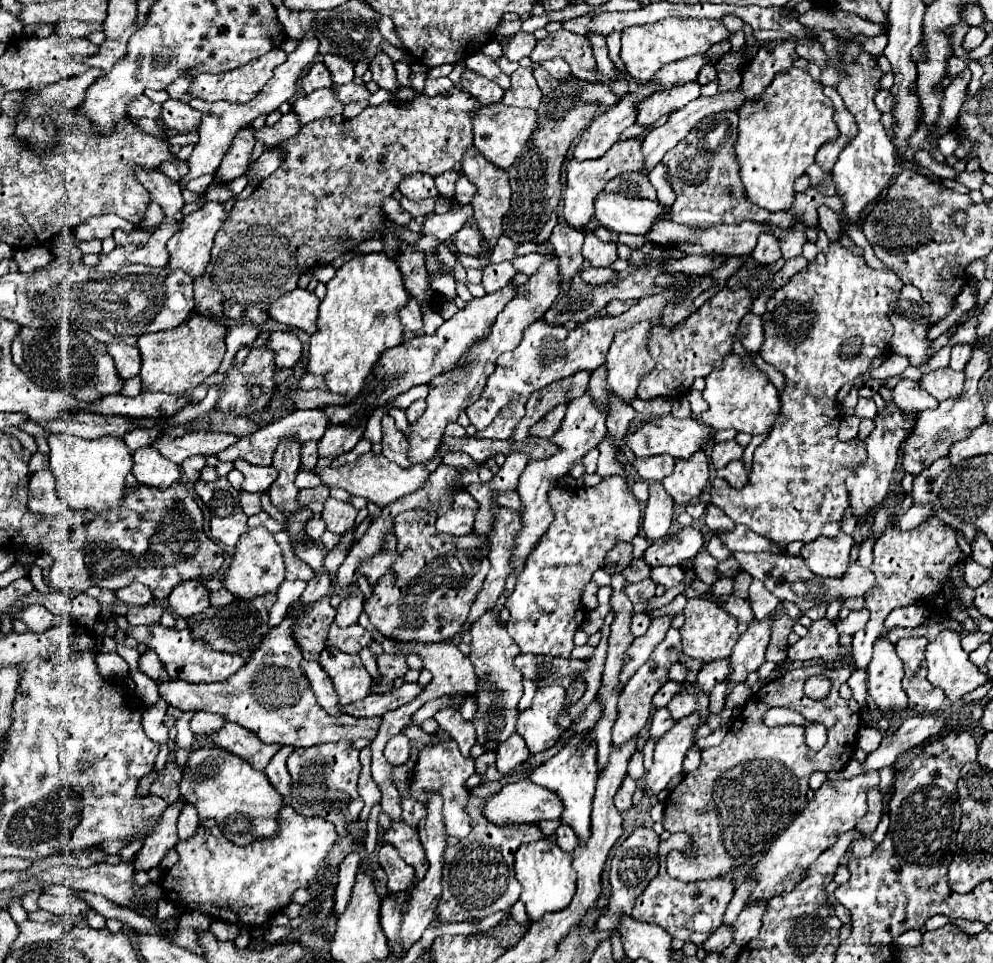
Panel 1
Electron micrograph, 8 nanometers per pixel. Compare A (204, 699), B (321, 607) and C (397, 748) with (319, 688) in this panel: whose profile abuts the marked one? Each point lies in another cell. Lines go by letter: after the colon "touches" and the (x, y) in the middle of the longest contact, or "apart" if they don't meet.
A: touches (314, 691)
B: touches (310, 660)
C: apart

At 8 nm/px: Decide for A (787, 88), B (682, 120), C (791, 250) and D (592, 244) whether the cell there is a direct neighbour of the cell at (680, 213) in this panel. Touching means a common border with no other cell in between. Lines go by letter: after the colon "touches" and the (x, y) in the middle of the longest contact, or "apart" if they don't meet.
A: touches (742, 182)
B: touches (694, 126)
C: touches (798, 222)
D: apart

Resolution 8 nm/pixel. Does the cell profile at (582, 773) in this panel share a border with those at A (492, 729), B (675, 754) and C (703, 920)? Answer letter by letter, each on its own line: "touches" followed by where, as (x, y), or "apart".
A: apart
B: apart
C: apart

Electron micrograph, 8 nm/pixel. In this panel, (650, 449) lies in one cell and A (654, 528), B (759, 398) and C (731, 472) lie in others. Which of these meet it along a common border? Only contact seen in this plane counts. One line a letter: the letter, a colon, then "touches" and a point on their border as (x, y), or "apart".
A: apart
B: touches (705, 424)
C: apart

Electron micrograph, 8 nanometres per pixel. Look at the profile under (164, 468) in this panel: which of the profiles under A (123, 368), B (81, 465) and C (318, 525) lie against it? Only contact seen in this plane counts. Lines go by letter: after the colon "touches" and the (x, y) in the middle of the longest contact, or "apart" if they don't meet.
A: apart
B: touches (132, 461)
C: apart

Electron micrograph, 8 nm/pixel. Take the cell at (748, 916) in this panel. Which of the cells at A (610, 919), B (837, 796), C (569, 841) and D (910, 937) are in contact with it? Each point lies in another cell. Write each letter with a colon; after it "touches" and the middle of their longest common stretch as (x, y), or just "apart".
A: apart
B: touches (758, 900)
C: apart
D: apart

